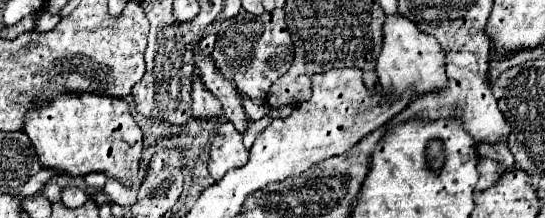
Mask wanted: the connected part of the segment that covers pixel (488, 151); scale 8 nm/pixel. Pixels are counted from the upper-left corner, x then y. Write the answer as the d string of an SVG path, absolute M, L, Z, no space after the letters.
M481 143L479 145L479 155L481 157L489 157L501 165L505 165L507 169L513 169L515 167L515 161L513 161L513 155L509 151L509 147L505 143L497 143L497 145L489 145L489 143Z

